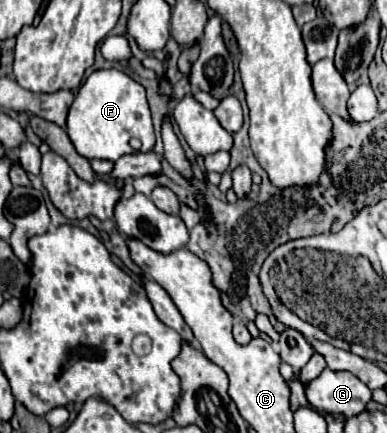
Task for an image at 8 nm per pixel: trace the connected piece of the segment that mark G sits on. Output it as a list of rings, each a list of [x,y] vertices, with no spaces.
[[[323,369],[317,379],[305,387],[307,401],[325,413],[355,417],[371,401],[371,389],[353,373]]]

